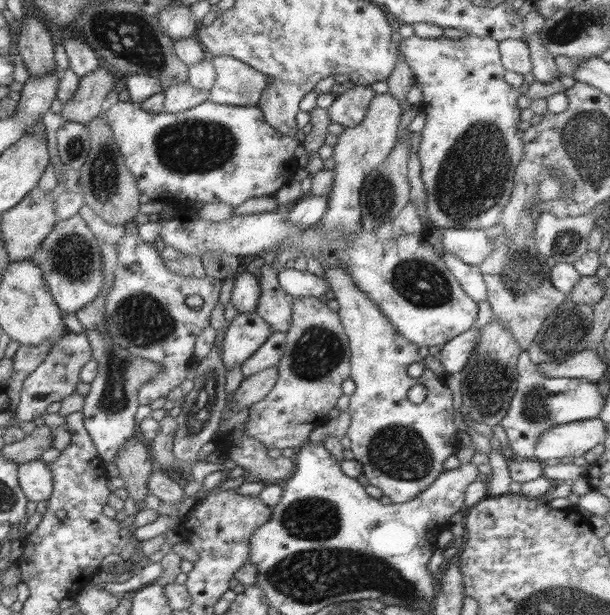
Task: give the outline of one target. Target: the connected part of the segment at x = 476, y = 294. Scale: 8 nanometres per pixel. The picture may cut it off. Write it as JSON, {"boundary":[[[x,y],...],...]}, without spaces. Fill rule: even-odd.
{"boundary":[[[444,251],[442,261],[460,284],[465,295],[477,304],[486,301],[485,283],[477,266],[468,265],[447,251]]]}

